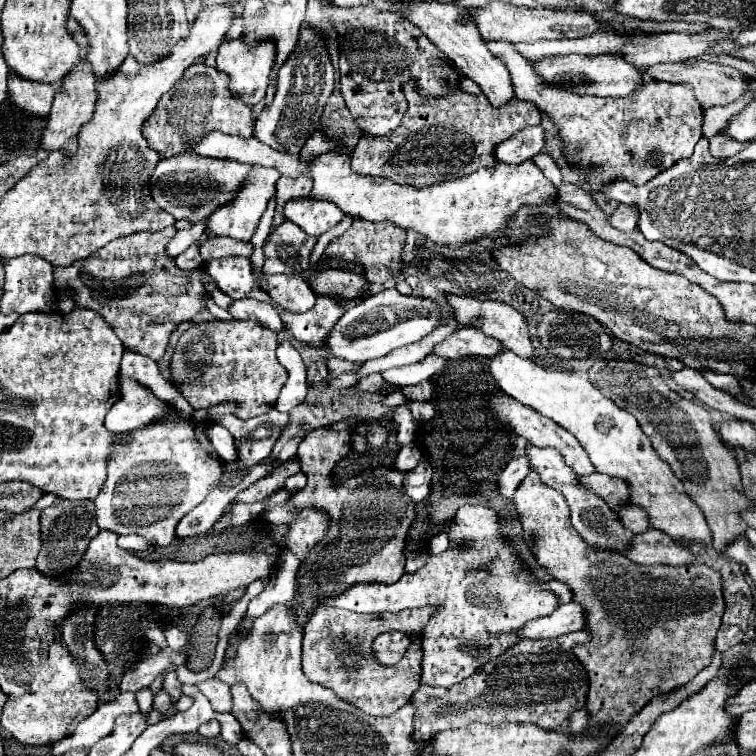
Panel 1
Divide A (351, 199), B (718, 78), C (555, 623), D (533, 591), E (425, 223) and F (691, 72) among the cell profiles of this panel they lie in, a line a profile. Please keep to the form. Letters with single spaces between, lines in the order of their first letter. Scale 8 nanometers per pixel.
A E
B F
C
D

